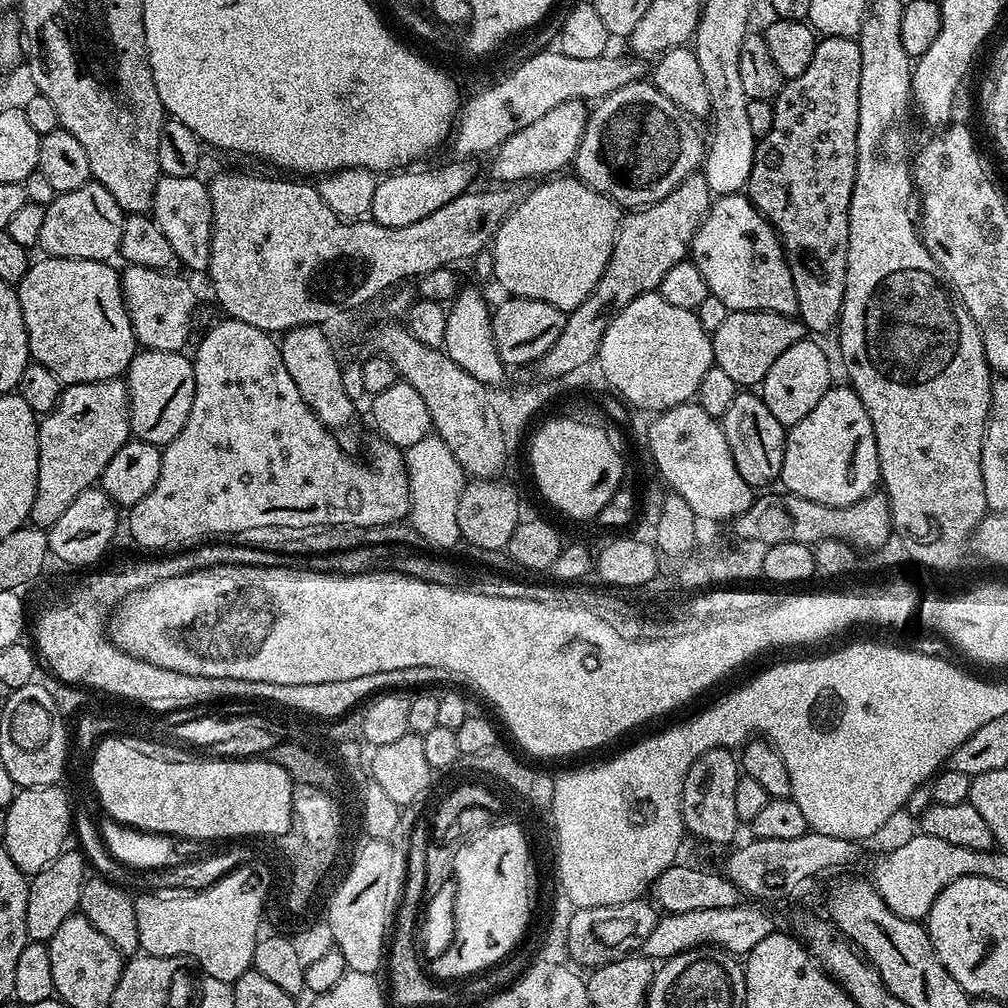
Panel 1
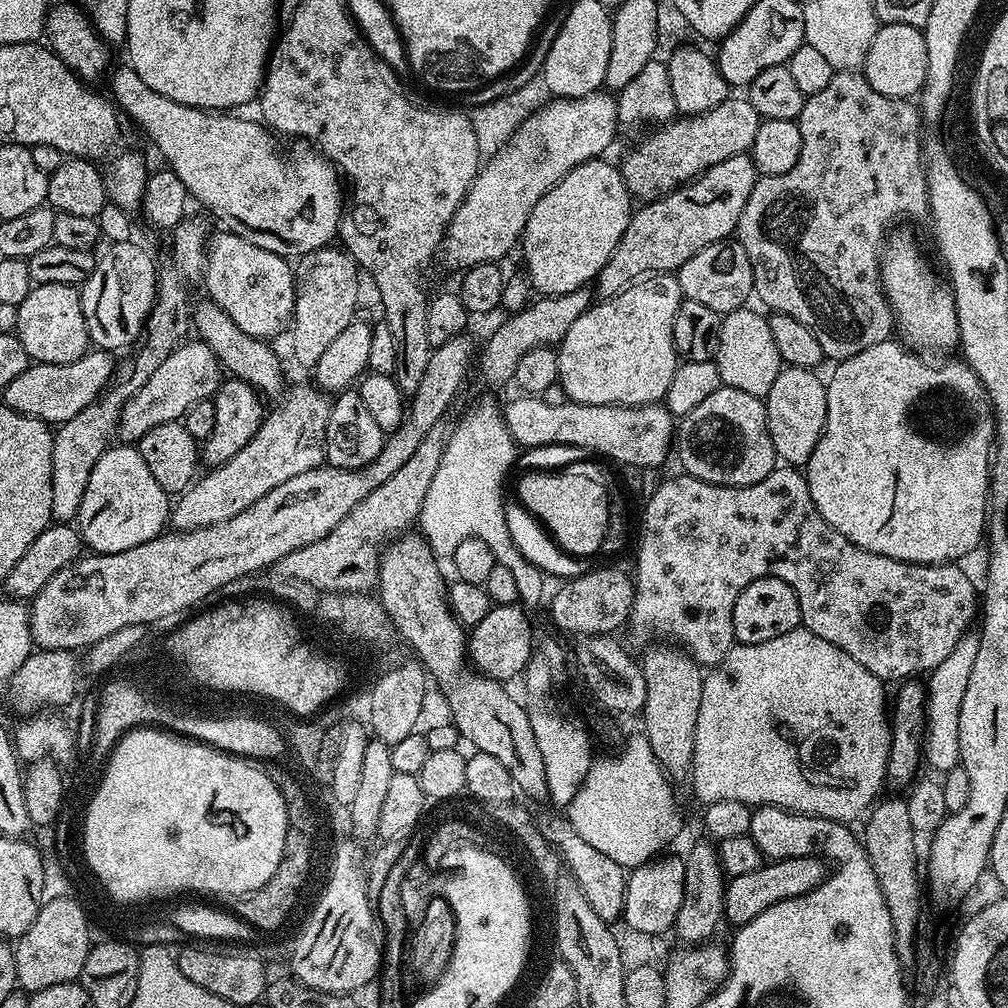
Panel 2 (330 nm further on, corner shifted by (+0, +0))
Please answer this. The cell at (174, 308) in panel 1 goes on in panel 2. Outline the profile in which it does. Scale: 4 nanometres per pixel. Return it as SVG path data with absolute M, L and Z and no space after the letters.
M132 240L109 243L108 249L99 253L90 278L79 289L88 339L97 349L131 349L141 339L148 316L152 313L156 301L158 264L152 261L151 254L142 245L136 243Z

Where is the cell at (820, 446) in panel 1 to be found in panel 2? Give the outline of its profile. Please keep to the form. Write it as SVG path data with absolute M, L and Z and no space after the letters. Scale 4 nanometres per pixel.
M889 338L878 342L878 346L870 346L870 350L862 350L858 354L854 354L850 358L839 361L835 365L836 368L832 372L832 377L827 377L826 387L828 397L826 398L826 422L824 423L824 432L818 438L818 446L814 446L814 454L810 454L806 465L806 475L808 485L810 486L810 498L814 498L814 506L818 510L818 514L822 514L822 518L830 526L834 526L834 530L838 530L838 534L845 536L850 542L854 542L854 546L862 546L862 550L870 550L874 554L882 554L886 558L894 558L901 560L903 564L946 564L949 562L960 562L967 552L972 552L976 547L981 547L982 541L986 536L986 525L988 522L988 479L990 478L990 470L992 469L992 450L996 439L996 423L992 421L992 407L988 401L986 390L982 386L982 382L978 378L978 374L974 374L974 370L970 370L970 366L964 363L960 358L948 358L941 368L935 368L932 364L927 364L923 355L917 354L904 347L903 344L895 339Z

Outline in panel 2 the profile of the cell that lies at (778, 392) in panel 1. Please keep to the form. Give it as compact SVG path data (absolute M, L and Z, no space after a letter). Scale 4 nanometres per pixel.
M781 367L766 397L770 438L777 457L788 466L807 465L810 454L814 454L814 446L818 446L818 438L824 432L828 390L825 381L816 375L810 368Z

